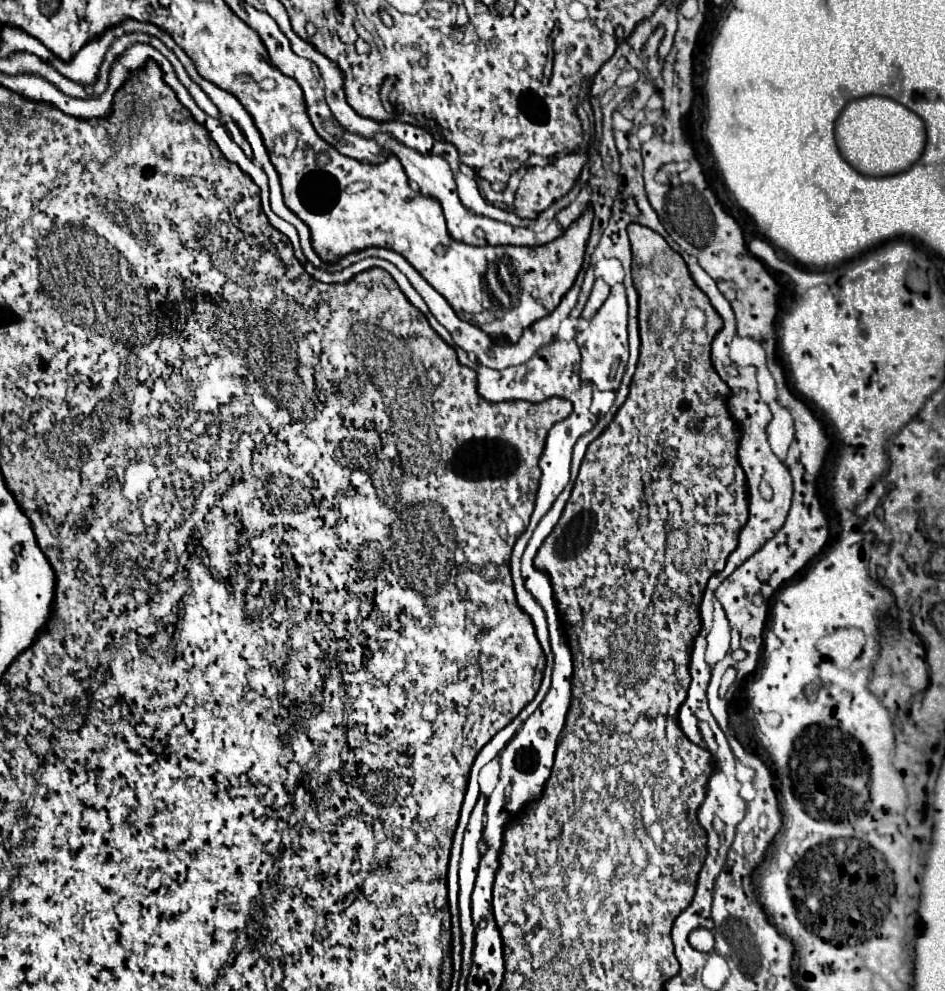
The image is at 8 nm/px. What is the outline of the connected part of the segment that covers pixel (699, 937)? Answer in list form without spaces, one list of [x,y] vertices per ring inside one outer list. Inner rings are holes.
[[[697,928],[689,934],[689,944],[699,952],[711,952],[713,950],[713,934],[705,928]]]

